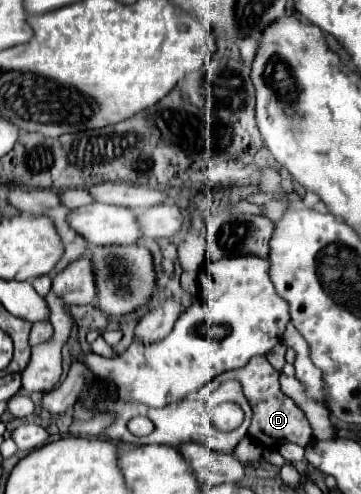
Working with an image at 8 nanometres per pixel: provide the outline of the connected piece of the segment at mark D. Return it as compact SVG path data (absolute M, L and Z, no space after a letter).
M257 356L257 358L251 358L243 368L237 368L237 370L231 370L231 372L223 372L219 376L215 376L213 380L209 380L201 390L197 390L195 394L191 394L193 398L205 398L209 392L213 392L215 388L221 386L221 382L225 380L237 380L241 382L243 386L243 394L247 396L247 400L251 402L253 406L253 422L249 426L249 436L259 440L263 446L277 446L277 444L283 444L283 442L293 442L293 444L299 444L299 446L307 446L313 438L313 432L311 432L311 426L305 418L305 414L295 406L295 402L285 396L281 392L281 386L279 386L279 372L269 364L269 360L265 356Z

